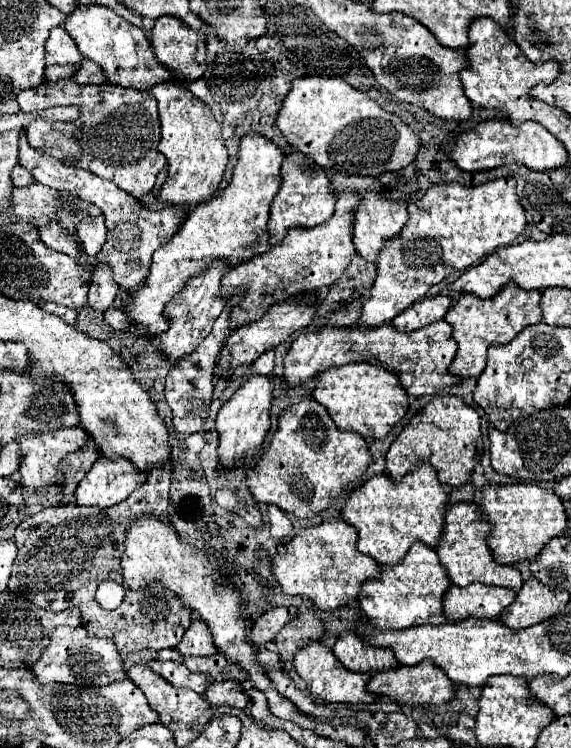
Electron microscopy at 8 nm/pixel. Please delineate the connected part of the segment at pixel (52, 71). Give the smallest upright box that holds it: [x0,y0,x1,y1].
[45,66,79,82]

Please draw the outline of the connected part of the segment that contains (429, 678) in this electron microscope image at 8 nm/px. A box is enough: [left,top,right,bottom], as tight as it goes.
[367,660,455,704]

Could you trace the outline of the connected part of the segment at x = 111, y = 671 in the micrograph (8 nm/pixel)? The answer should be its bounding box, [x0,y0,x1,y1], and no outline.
[29,626,127,686]

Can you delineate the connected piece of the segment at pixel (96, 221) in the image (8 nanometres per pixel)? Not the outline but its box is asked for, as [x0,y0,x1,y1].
[77,216,107,256]

